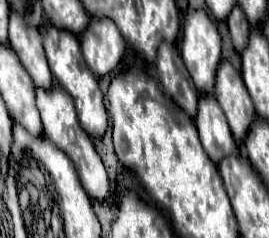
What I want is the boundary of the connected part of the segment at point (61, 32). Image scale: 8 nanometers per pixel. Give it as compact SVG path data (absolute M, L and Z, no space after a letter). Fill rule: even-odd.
M47 25L43 29L43 45L45 45L45 53L47 53L47 61L49 61L53 77L61 83L61 87L75 101L75 109L77 109L77 117L79 117L81 127L91 137L103 135L107 131L107 125L109 125L105 103L103 103L103 93L99 89L97 77L85 65L85 59L81 55L81 47L79 47L77 37L73 37L73 33L65 33L65 29L53 29L53 25Z

